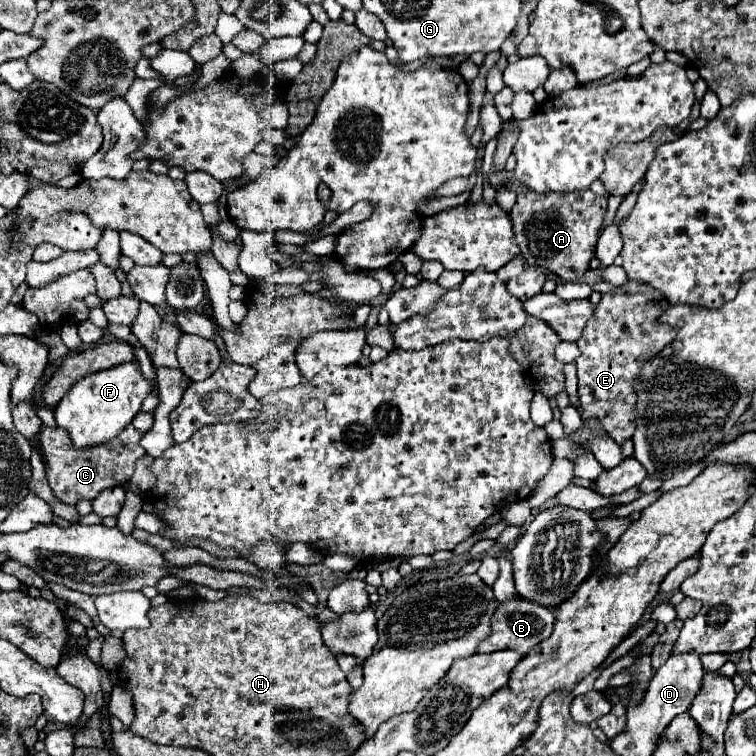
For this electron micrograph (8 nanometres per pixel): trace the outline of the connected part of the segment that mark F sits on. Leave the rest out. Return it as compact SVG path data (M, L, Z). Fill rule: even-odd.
M121 363L111 369L91 373L79 379L55 407L57 425L69 431L77 449L107 443L133 421L151 389L153 385L141 375L137 363Z

